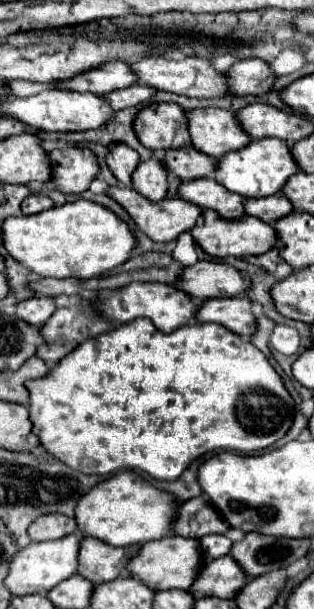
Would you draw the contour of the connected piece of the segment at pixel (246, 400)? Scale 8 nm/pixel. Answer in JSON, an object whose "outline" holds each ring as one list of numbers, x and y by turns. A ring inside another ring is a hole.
{"outline":[[136,319,130,323,118,325,112,331,100,333,98,337,88,339,86,343,78,345,70,355,66,355,62,361,58,361,48,371,46,377,28,381,26,389,30,393,30,421,34,425,32,431,38,437,40,445,50,455,60,459,64,465,68,465,76,471,82,471,86,475,110,475,120,469,130,469,130,471,148,473,150,477,160,479,160,481,174,481,180,477,180,473,192,461,196,461,204,453,218,451,218,449,250,453,250,451,262,451,262,449,270,447,274,441,278,441,280,437,286,435,286,431,292,425,294,413,296,413,294,399,286,391,282,379,272,369,268,359,250,341,234,335,232,331,226,331,226,327,222,327,218,323,192,323,192,325,180,327,172,333,160,333,148,319]]}

